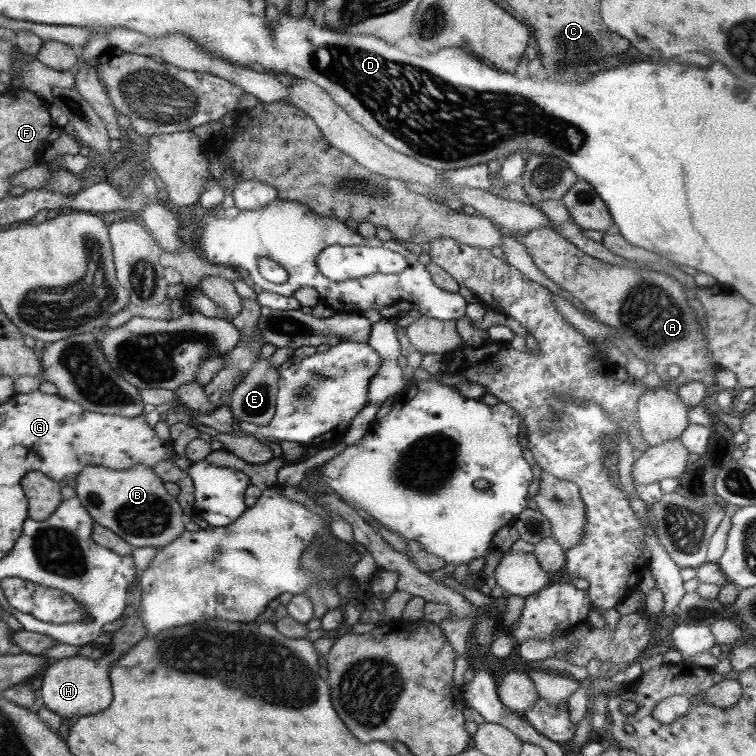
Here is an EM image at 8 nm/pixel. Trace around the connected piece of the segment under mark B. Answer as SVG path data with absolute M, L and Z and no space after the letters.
M142 463L128 469L88 465L78 474L74 490L94 522L109 528L135 548L166 547L185 531L178 499L166 491L164 481L154 469Z

